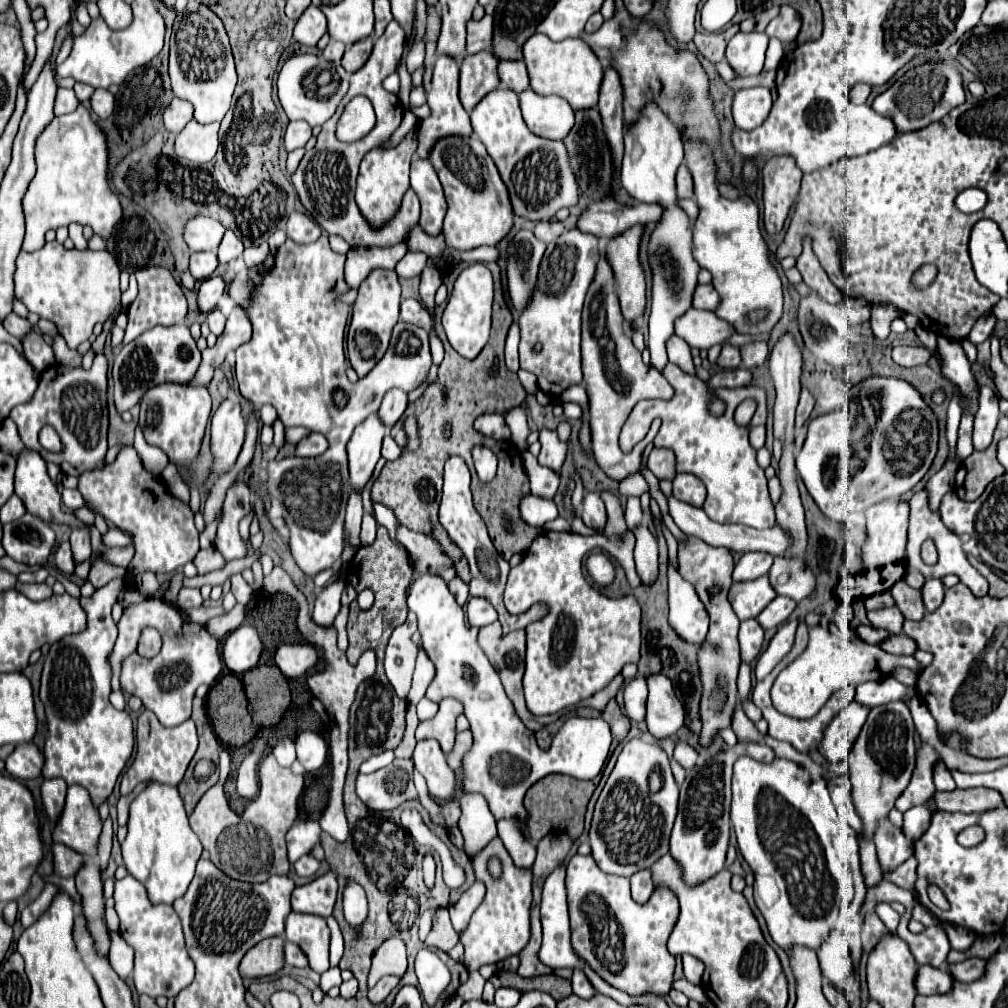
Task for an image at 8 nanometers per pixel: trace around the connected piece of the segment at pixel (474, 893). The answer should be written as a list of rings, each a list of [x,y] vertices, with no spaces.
[[[476,881],[476,883],[460,897],[460,901],[458,901],[456,905],[448,907],[448,909],[450,909],[452,925],[454,925],[454,929],[456,929],[458,935],[468,927],[470,917],[472,917],[474,909],[482,903],[482,899],[484,899],[484,885],[482,885],[480,881]]]

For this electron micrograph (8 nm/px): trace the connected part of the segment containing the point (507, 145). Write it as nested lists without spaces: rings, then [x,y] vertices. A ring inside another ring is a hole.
[[[500,61],[500,81],[506,89],[496,89],[486,95],[470,113],[474,133],[484,143],[488,155],[500,171],[508,187],[512,211],[528,221],[550,221],[562,207],[574,207],[580,201],[580,185],[570,165],[570,155],[564,141],[552,141],[534,135],[520,113],[518,95],[530,89],[530,77],[524,61]],[[512,89],[512,91],[508,91]],[[522,161],[522,165],[518,165]]]

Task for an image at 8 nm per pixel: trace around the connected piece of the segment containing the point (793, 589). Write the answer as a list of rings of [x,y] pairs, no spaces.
[[[776,557],[768,575],[778,595],[786,595],[796,601],[806,599],[816,589],[816,575],[804,559]]]

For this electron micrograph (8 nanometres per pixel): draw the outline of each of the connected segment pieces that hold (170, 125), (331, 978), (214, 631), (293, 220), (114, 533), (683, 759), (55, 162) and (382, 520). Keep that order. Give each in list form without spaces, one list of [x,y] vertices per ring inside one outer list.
[[[174,97],[168,109],[164,111],[164,127],[172,133],[180,133],[188,121],[194,117],[194,107],[192,103],[186,103],[184,99]]]
[[[332,967],[328,969],[326,973],[322,973],[322,981],[320,981],[320,989],[324,993],[328,993],[332,987],[340,987],[342,979],[340,979],[340,969],[338,967]]]
[[[236,605],[232,611],[228,611],[222,617],[214,617],[206,623],[210,635],[214,635],[218,641],[222,641],[226,635],[236,631],[244,623],[244,607]]]
[[[294,211],[290,215],[290,219],[288,219],[286,233],[296,243],[312,243],[312,241],[316,241],[322,235],[322,229],[320,229],[320,225],[312,217]]]
[[[108,527],[106,533],[102,533],[102,545],[106,549],[112,549],[112,547],[120,547],[124,543],[130,543],[130,535],[124,533],[122,529],[118,527]]]
[[[678,741],[674,747],[674,759],[684,767],[684,769],[692,769],[696,765],[698,759],[698,751],[694,747],[690,747],[686,741]]]
[[[78,105],[78,109],[72,113],[54,117],[54,121],[46,125],[36,139],[38,171],[22,199],[26,219],[22,251],[30,253],[42,249],[46,245],[46,231],[70,223],[90,225],[94,235],[106,241],[114,235],[116,225],[122,221],[124,209],[118,195],[110,187],[108,159],[108,139],[104,129],[90,117],[90,111],[84,105]]]
[[[372,503],[372,511],[374,511],[376,521],[388,529],[390,539],[392,539],[396,545],[400,545],[400,541],[398,541],[398,537],[396,537],[396,531],[398,531],[398,527],[400,527],[400,521],[398,521],[396,515],[390,511],[390,507],[386,507],[386,505],[382,505],[382,503]]]

